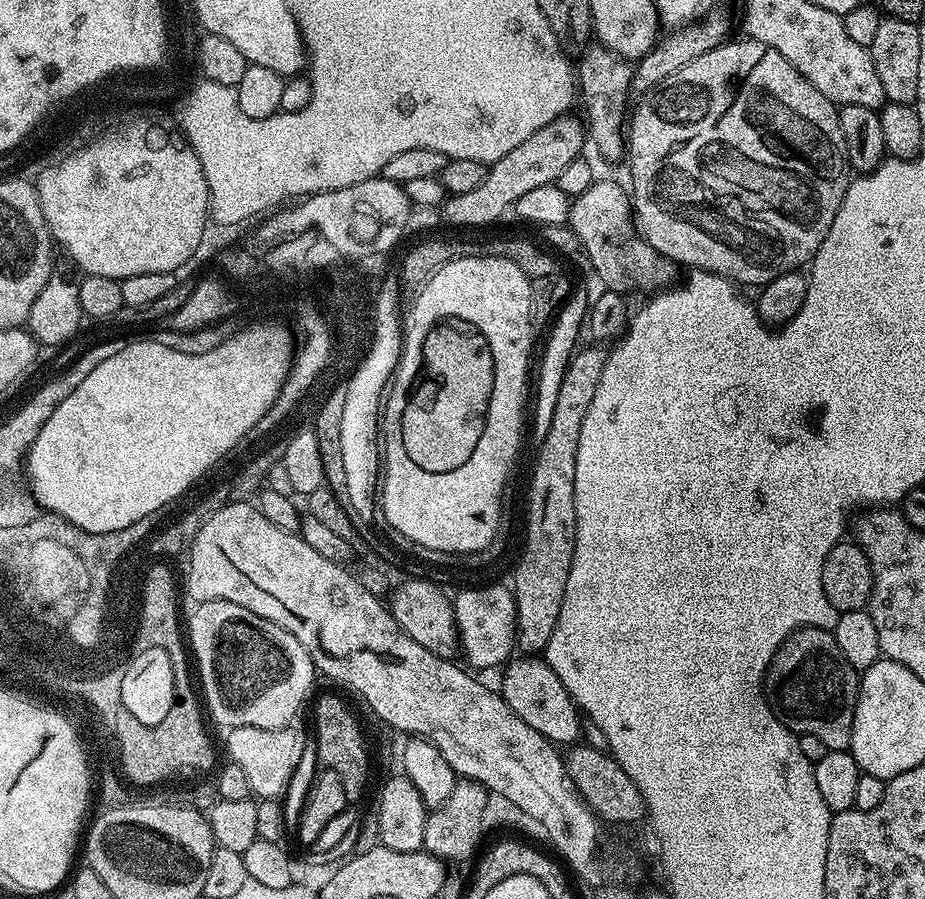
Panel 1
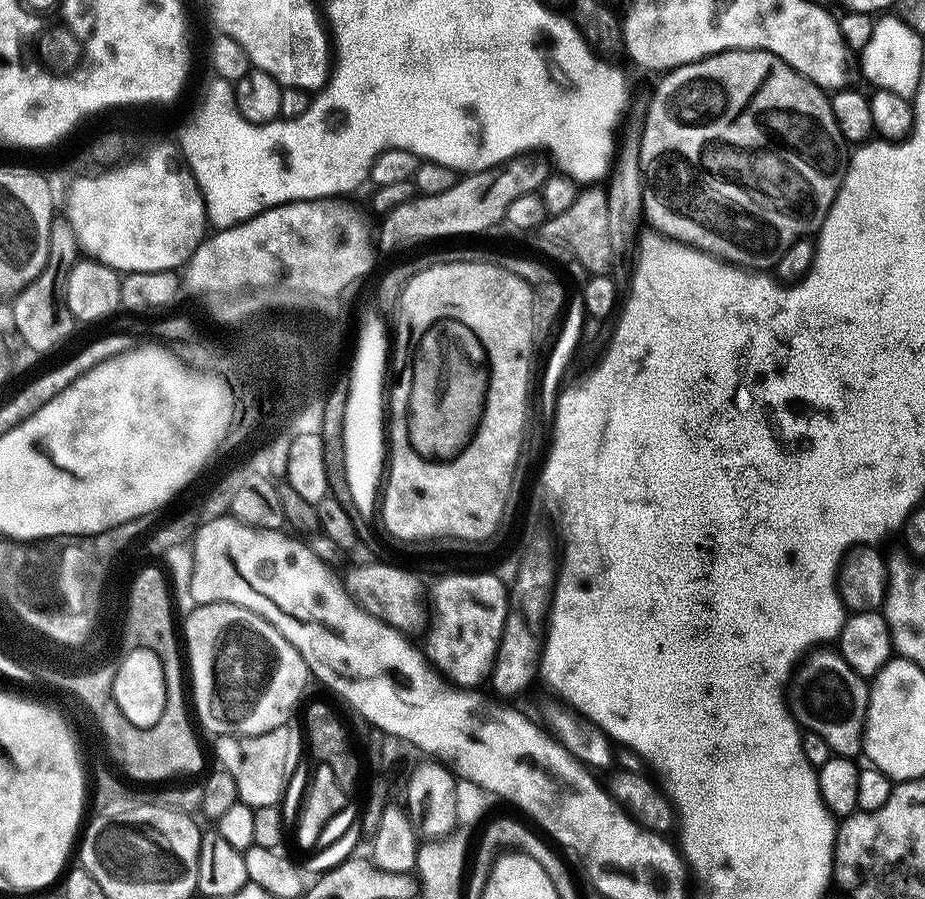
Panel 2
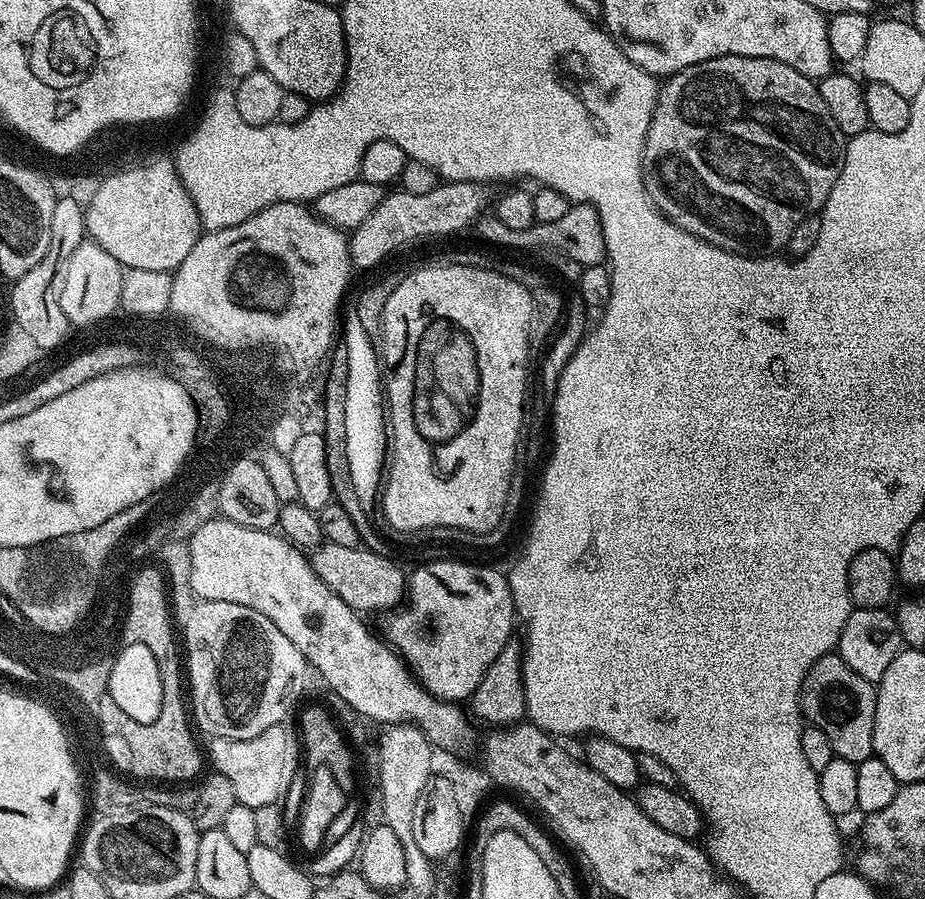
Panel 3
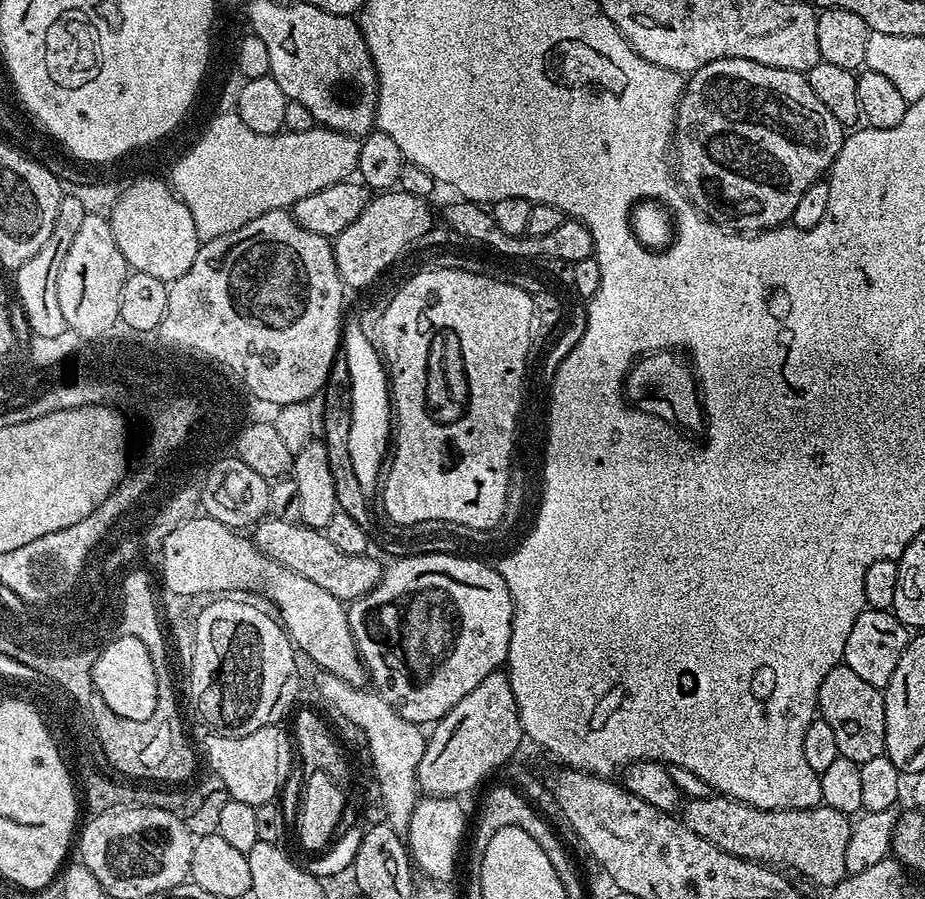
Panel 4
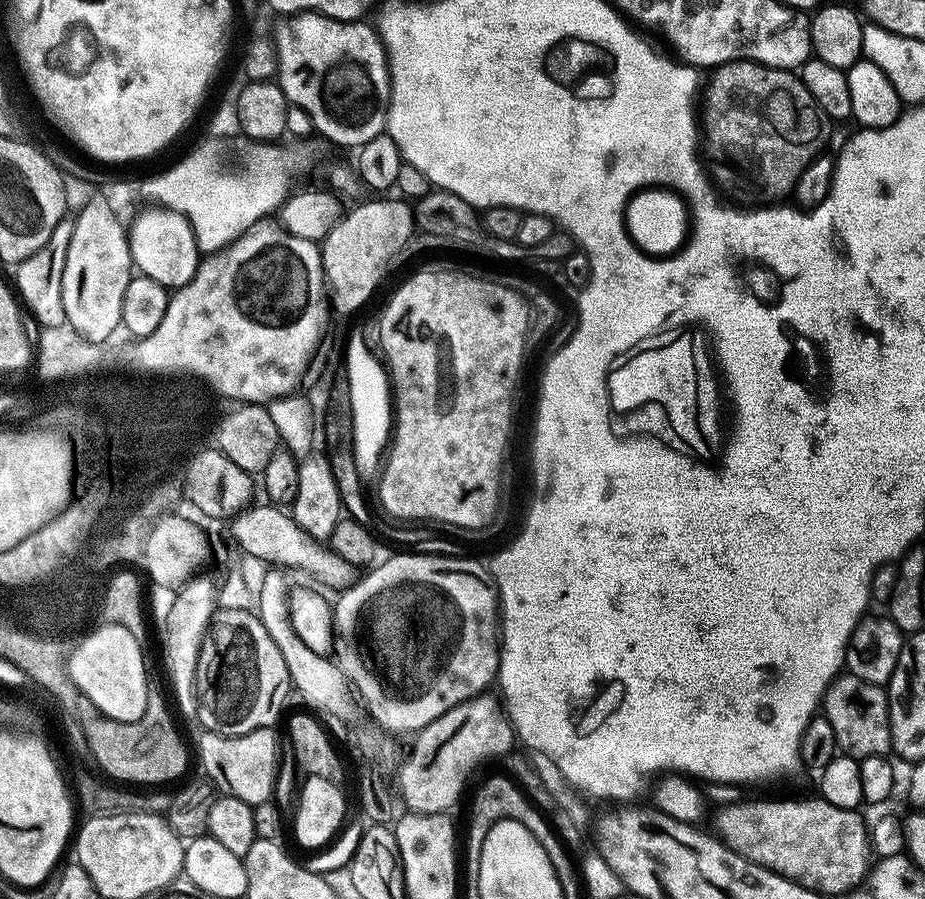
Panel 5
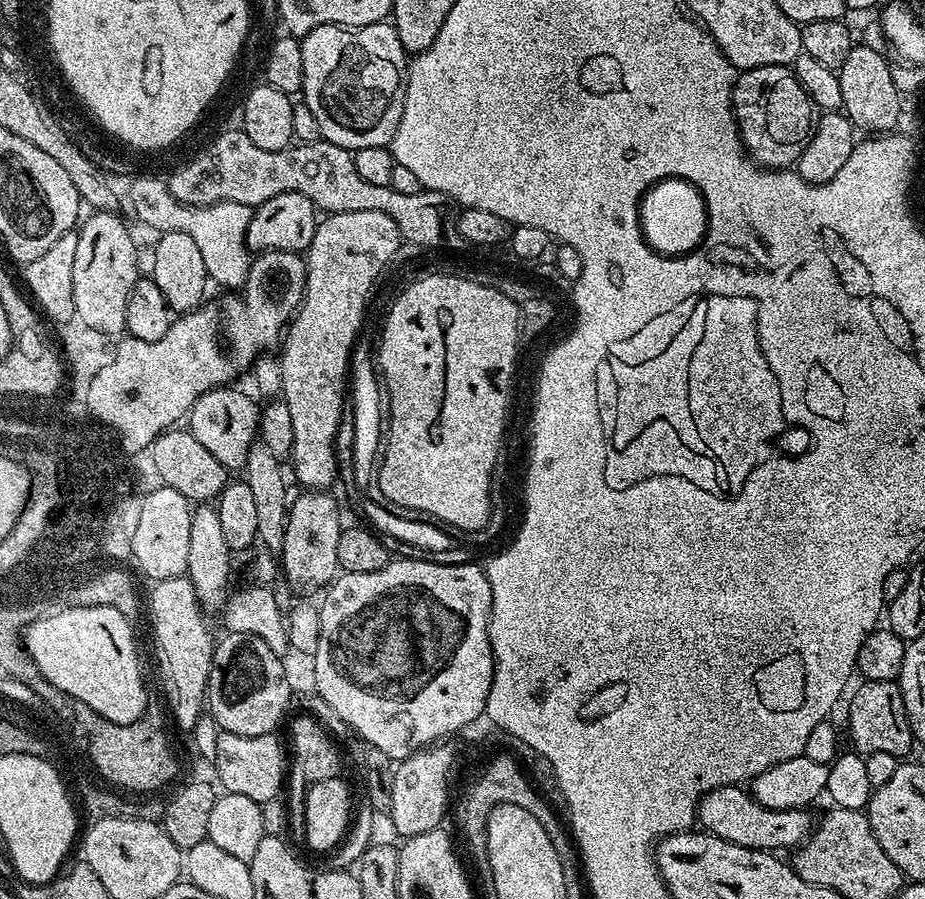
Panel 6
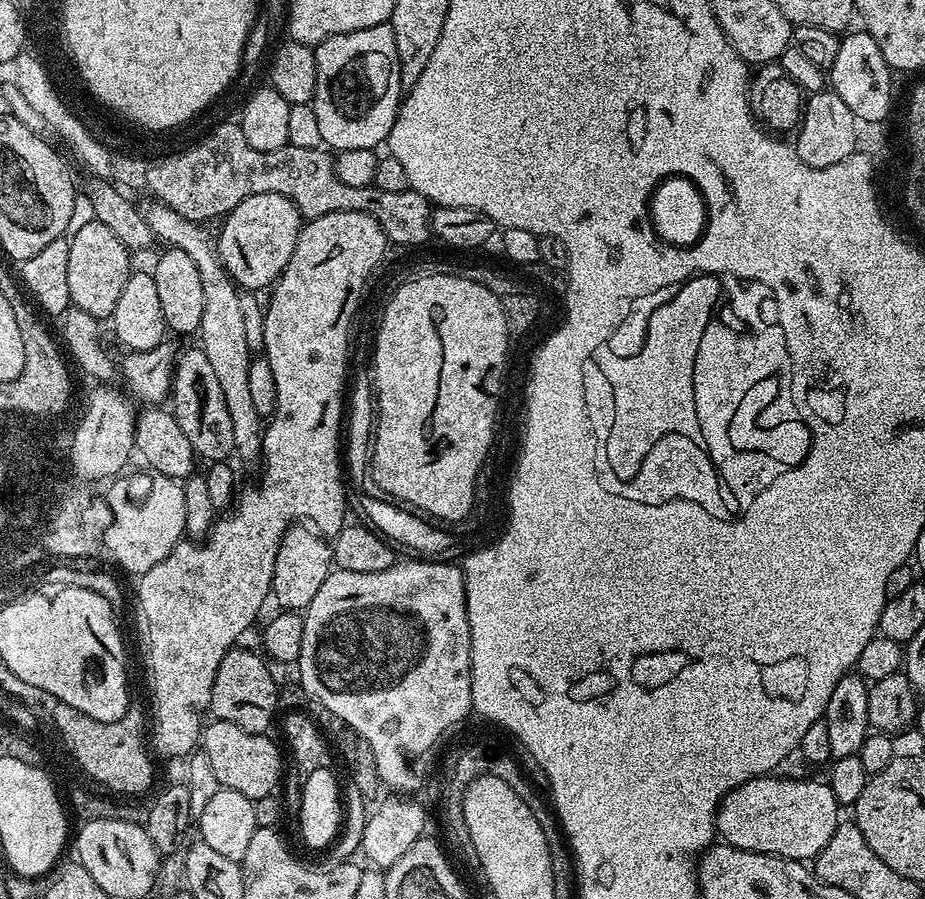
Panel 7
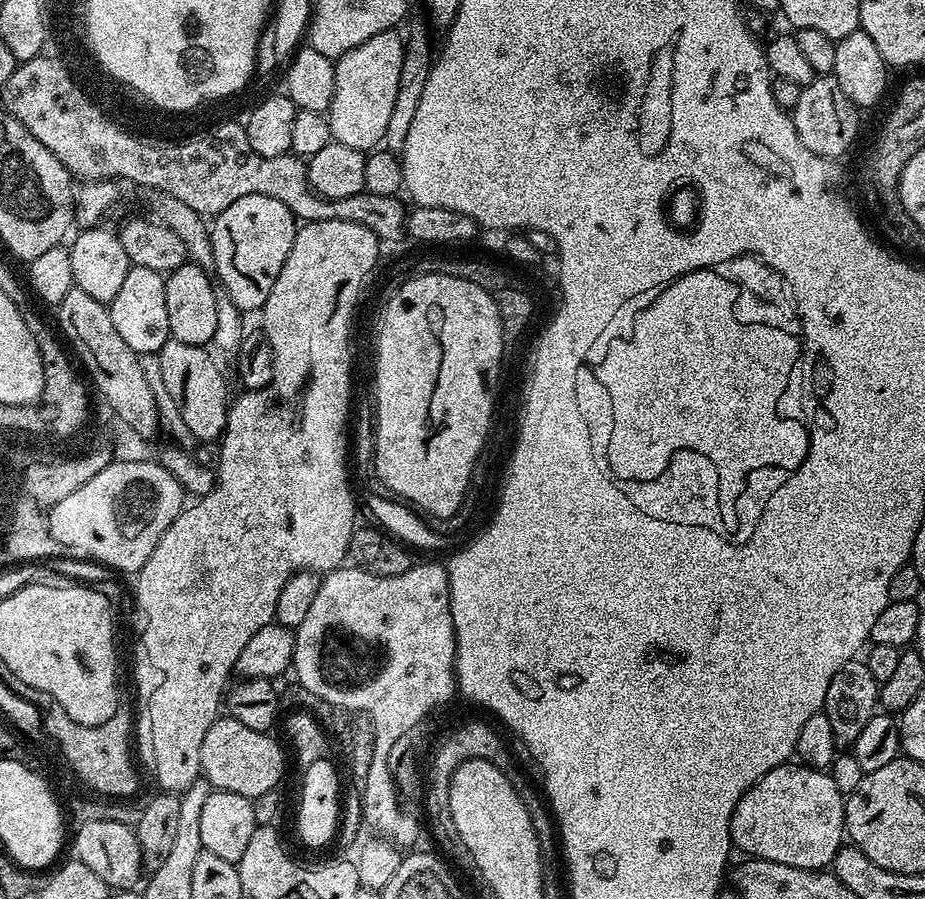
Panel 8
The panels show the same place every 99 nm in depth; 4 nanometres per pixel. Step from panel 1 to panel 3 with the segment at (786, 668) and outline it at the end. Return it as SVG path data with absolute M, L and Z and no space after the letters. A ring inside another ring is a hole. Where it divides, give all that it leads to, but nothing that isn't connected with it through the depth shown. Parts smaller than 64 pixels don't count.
M839 654L818 658L802 681L800 710L803 719L811 727L824 731L830 737L837 756L846 758L851 764L861 764L874 755L874 710L876 709L876 688L873 681L854 674Z

